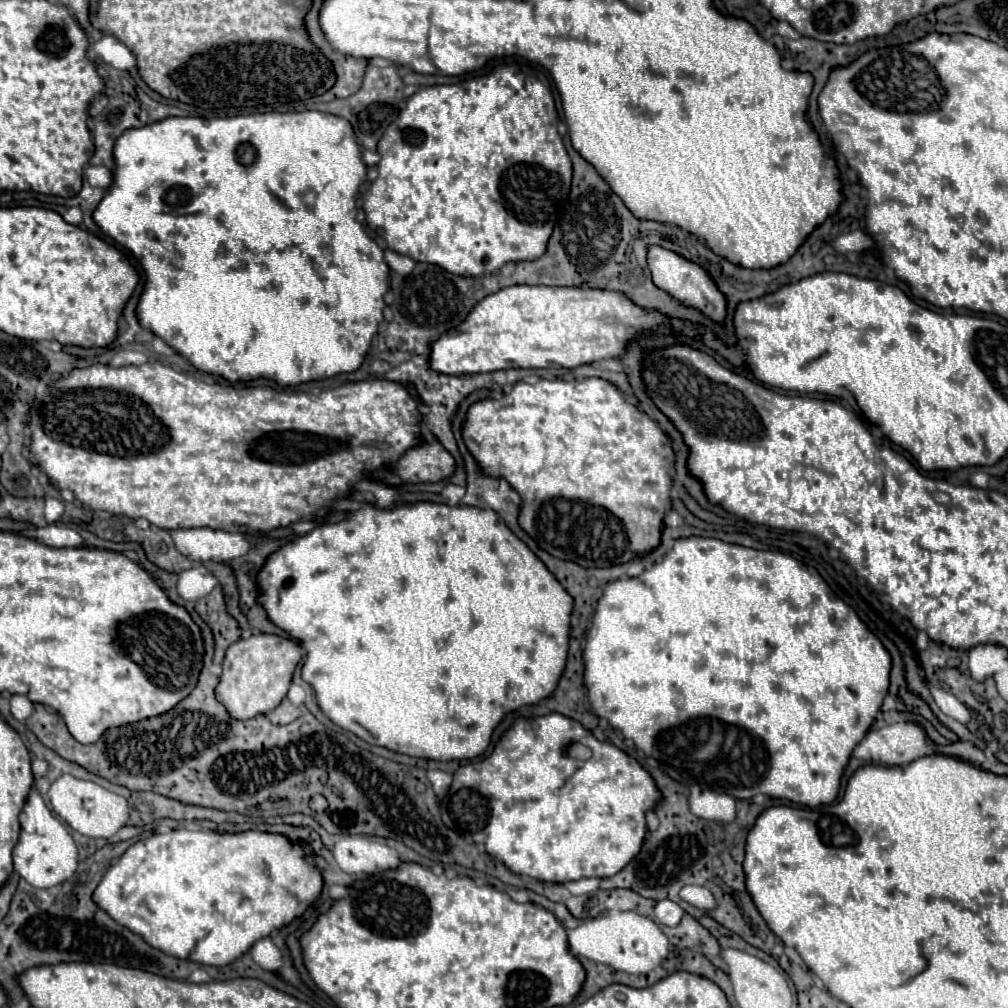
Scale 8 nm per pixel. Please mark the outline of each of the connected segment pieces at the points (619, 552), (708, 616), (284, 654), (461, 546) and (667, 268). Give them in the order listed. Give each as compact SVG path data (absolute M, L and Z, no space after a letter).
M599 377L581 379L581 381L577 381L577 379L573 379L573 381L541 379L533 385L519 381L513 385L513 391L503 395L501 399L485 399L485 401L479 401L469 407L467 419L463 425L463 439L465 439L467 449L475 455L475 459L479 461L479 465L483 467L483 471L487 475L505 477L509 481L509 485L521 495L523 507L519 513L519 525L537 541L537 545L541 549L545 549L553 557L559 557L559 559L569 557L569 561L573 561L581 567L613 567L613 565L629 563L631 559L635 559L639 555L647 555L655 547L659 547L663 519L665 519L665 513L667 513L669 501L671 501L673 479L671 479L669 471L675 461L675 455L673 455L673 449L669 447L667 435L661 431L661 427L653 419L649 419L639 407L625 401L623 393L613 383L599 379Z
M705 537L677 539L665 559L647 569L643 575L609 583L597 603L593 625L587 633L583 659L587 695L593 705L593 713L597 717L605 717L611 727L619 729L625 739L631 739L647 757L655 757L669 767L673 777L677 777L681 783L685 783L687 775L687 785L717 793L731 793L735 799L751 799L761 793L805 807L819 807L837 799L843 769L849 763L855 745L867 735L875 713L881 709L881 703L889 691L891 673L891 655L885 653L883 643L867 629L857 613L827 587L813 567L797 561L791 554L741 547Z
M257 633L249 639L239 639L225 653L217 697L233 719L251 719L259 713L269 713L285 699L299 661L301 645L293 639L269 633Z
M413 503L401 505L393 511L383 511L373 505L365 505L355 511L351 519L339 523L323 523L305 537L299 537L265 561L257 585L261 589L259 603L265 607L269 619L285 629L293 639L305 647L303 679L315 689L321 711L345 731L353 731L367 743L387 747L395 753L409 757L425 757L435 761L475 759L487 751L495 727L503 717L523 705L535 705L547 699L567 665L569 631L573 597L555 579L555 575L543 565L543 561L497 517L495 511L479 507L449 507L443 503Z
M657 245L649 247L647 263L649 263L649 271L653 275L653 283L659 289L671 293L675 299L679 299L685 305L697 307L699 311L703 311L705 315L709 315L713 321L723 323L723 317L725 317L725 297L717 291L715 283L709 279L709 275L699 265L695 265L691 261L685 261L677 253L667 251L663 247L657 247Z

